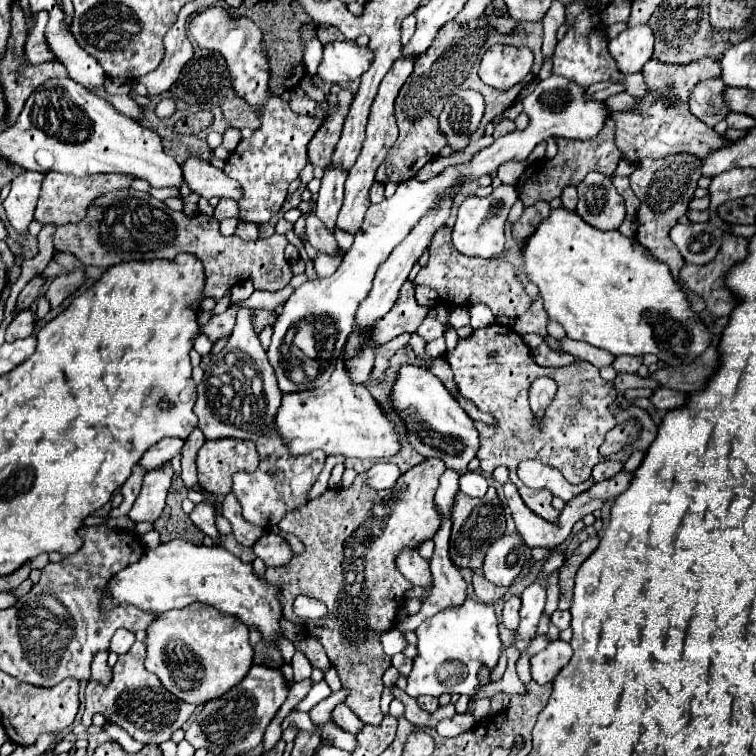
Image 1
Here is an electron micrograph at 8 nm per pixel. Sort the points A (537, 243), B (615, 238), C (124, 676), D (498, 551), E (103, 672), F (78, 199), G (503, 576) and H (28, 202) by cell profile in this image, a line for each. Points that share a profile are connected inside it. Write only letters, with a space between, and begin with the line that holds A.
A B
C
D G
E
F
H

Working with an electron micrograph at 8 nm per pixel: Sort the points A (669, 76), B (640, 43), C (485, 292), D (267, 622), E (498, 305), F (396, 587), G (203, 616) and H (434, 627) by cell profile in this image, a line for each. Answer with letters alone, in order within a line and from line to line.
A
B
C E
D
F
G
H

